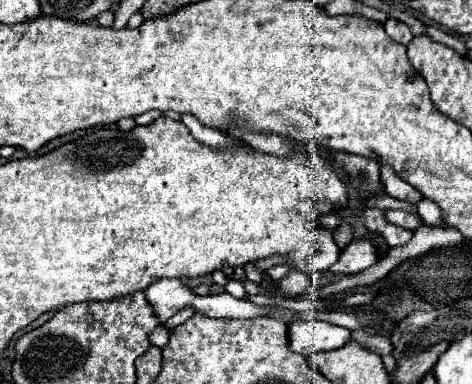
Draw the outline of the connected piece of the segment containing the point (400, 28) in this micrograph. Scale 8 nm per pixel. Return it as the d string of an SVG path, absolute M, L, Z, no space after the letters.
M388 19L386 21L386 33L400 45L408 45L408 41L414 37L414 33L410 31L410 27L398 19Z

